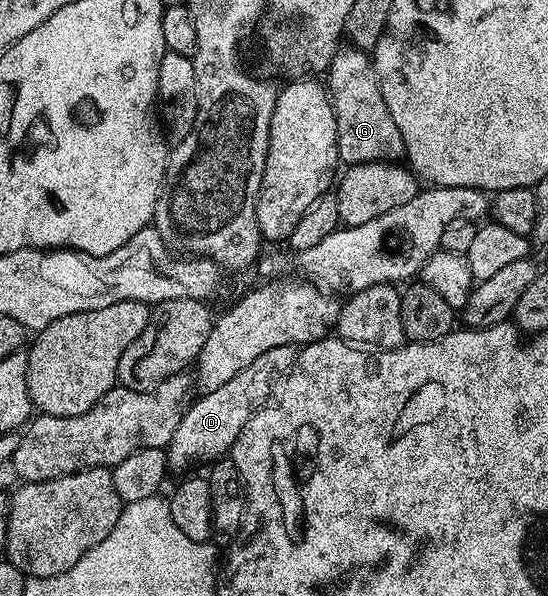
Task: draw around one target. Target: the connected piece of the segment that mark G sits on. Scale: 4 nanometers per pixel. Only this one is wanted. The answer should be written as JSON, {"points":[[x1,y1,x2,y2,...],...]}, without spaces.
{"points":[[353,48,339,49,328,71,328,93,336,116,339,163,347,167,369,162,398,162,406,153,400,128,384,104,378,77,369,53]]}

